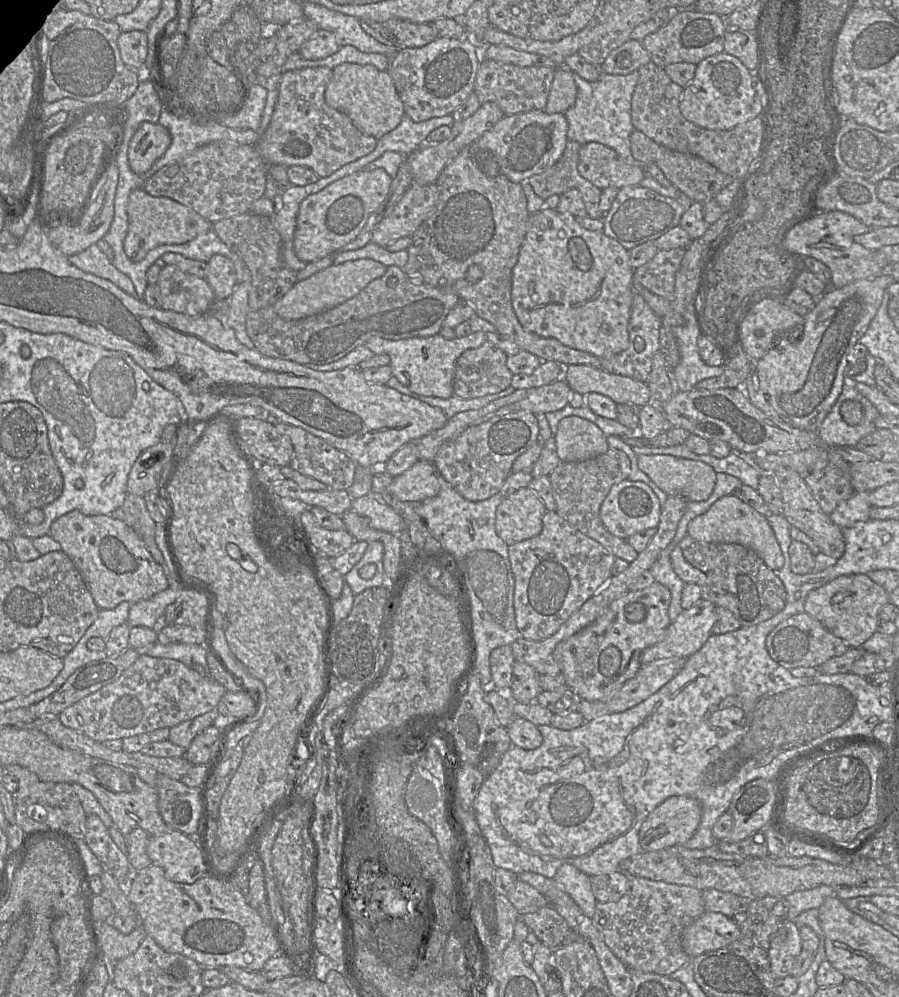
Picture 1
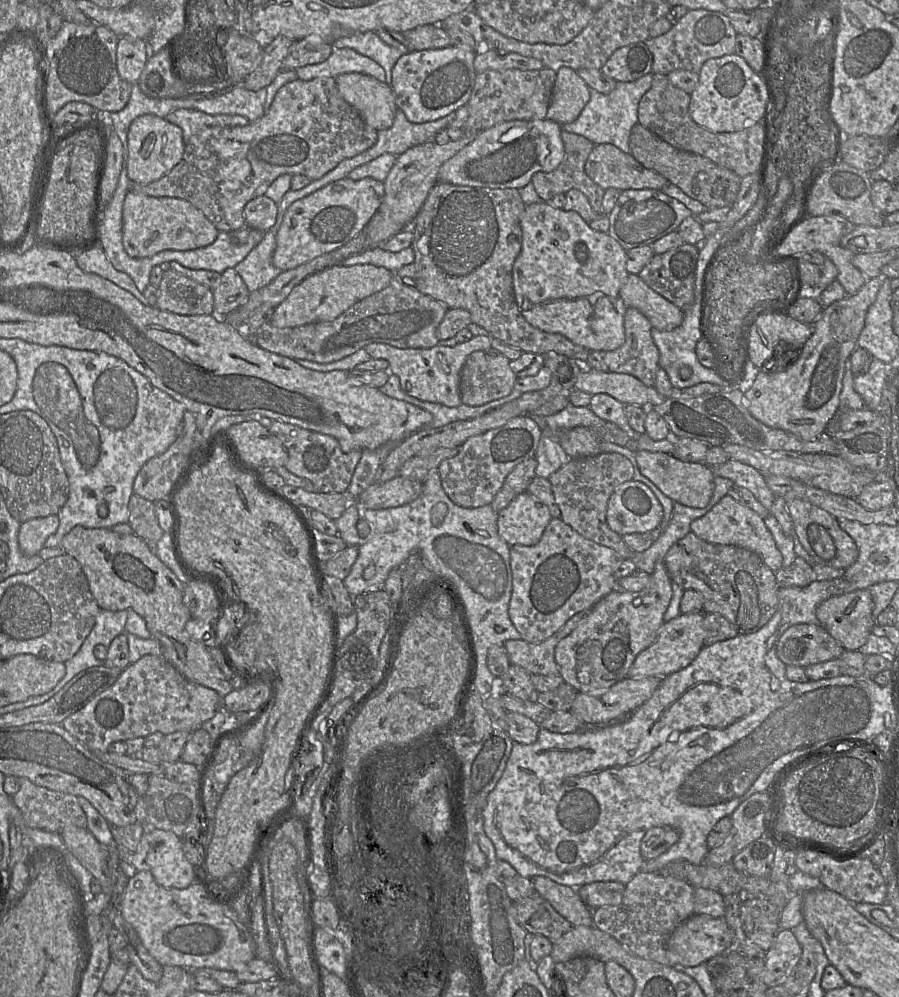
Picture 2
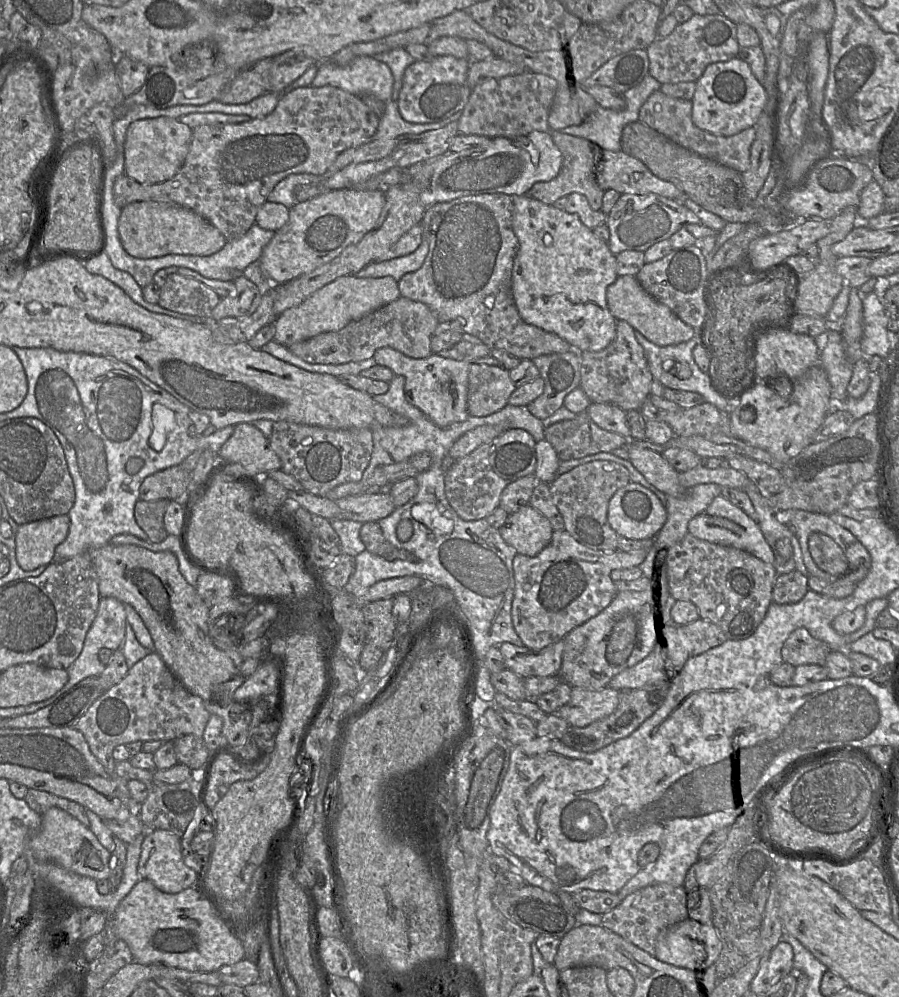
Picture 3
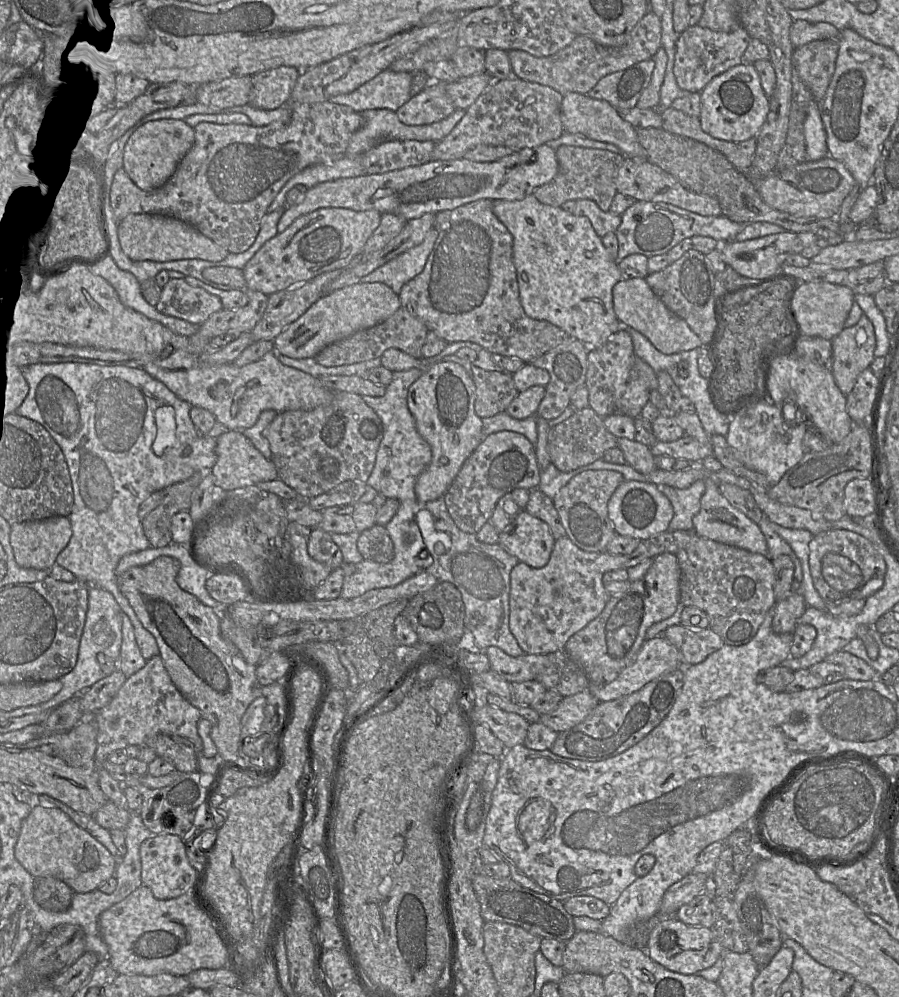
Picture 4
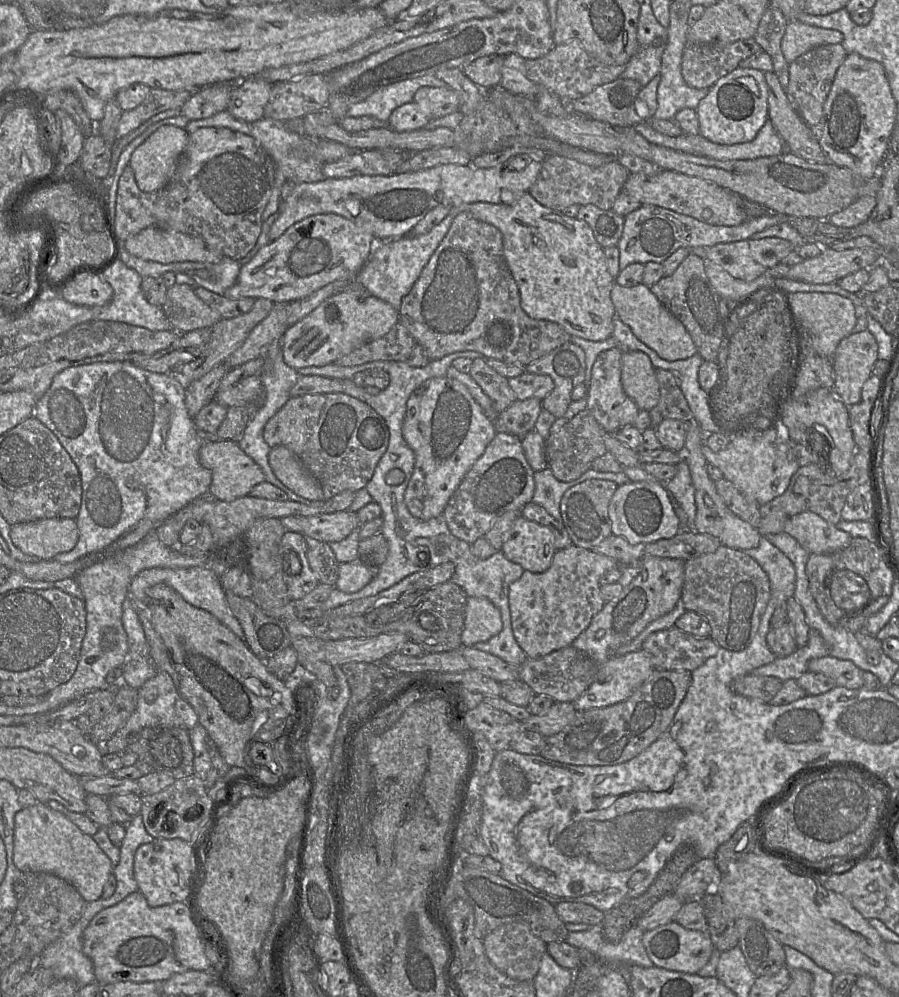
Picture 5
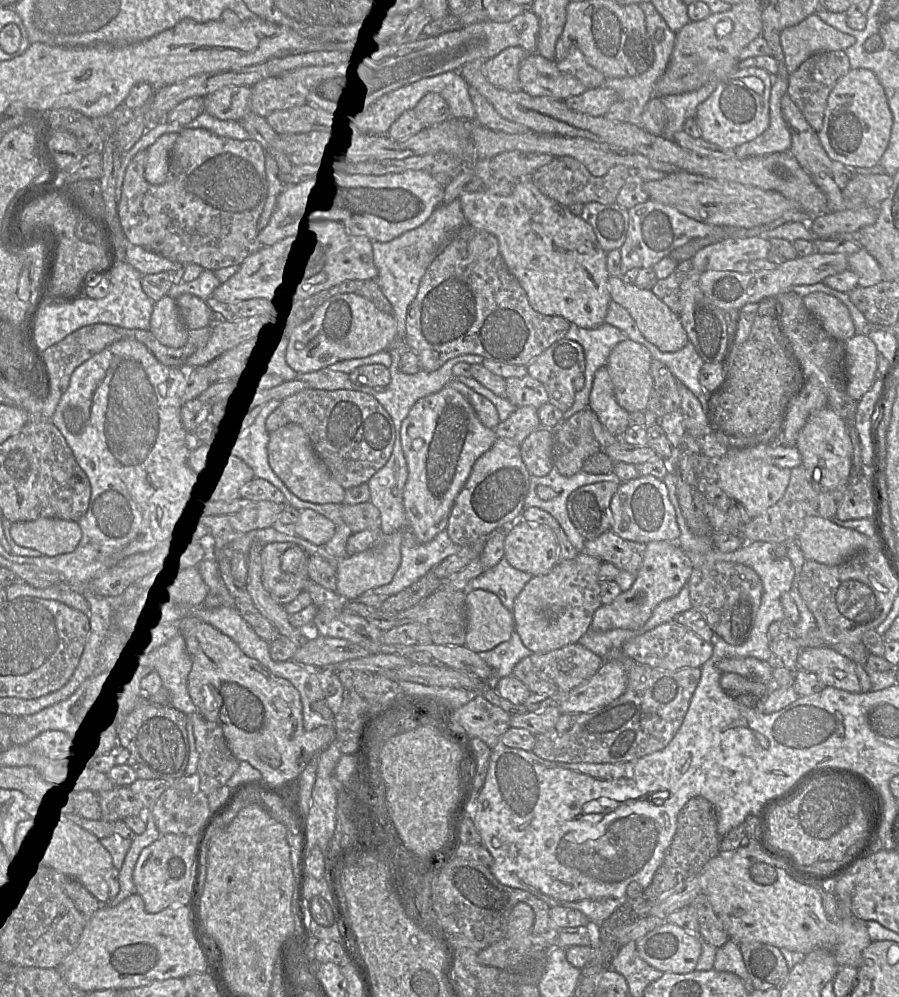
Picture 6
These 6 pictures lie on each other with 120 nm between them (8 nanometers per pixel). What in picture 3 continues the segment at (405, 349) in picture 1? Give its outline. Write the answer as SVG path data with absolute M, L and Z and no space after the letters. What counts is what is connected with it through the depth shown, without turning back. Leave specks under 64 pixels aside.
M484 343L475 344L462 359L452 359L431 353L424 358L412 358L390 348L382 347L375 351L376 364L392 370L394 375L405 378L404 395L407 401L416 406L423 414L439 427L447 427L456 422L465 421L467 411L468 373L473 359L490 354L490 348Z

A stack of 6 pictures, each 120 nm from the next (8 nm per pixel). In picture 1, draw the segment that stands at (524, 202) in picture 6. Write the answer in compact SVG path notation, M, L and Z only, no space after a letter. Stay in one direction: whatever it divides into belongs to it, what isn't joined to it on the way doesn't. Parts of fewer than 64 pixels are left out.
M543 207L530 214L518 261L512 270L512 307L524 330L544 338L554 338L565 346L598 358L609 358L629 346L633 271L629 263L629 251L616 240L602 231L583 228L570 213Z

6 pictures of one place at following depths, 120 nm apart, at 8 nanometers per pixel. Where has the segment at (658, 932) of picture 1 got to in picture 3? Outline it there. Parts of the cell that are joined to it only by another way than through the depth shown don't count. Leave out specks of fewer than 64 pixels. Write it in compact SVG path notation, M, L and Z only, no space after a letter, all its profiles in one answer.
M657 883L626 896L615 908L602 915L601 925L655 956L655 944L659 933L687 918L687 892L683 885Z

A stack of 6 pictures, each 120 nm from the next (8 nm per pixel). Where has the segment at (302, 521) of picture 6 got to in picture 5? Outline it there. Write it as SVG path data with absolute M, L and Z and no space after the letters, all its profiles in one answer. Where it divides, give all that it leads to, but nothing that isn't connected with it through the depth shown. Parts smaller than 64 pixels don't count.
M347 509L306 517L303 534L307 539L329 543L346 538L356 527L360 527L357 514Z

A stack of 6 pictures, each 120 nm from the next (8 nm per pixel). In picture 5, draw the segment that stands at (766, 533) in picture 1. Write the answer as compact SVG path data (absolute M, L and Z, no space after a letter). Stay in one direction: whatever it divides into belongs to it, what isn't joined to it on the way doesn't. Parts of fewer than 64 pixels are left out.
M692 418L686 422L684 460L688 465L695 489L696 515L694 529L700 533L707 533L718 538L722 545L733 549L745 551L757 547L761 537L758 529L735 515L717 493L715 482L709 477L706 470L706 463L708 462L702 453L703 442L705 442L705 434L698 422Z

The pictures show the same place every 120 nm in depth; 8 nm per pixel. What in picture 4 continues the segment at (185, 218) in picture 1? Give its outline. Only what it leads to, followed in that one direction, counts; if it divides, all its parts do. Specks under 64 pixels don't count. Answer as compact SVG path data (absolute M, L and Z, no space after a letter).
M131 214L119 222L118 238L124 254L133 261L168 262L183 259L200 259L217 262L229 252L195 227L164 215Z

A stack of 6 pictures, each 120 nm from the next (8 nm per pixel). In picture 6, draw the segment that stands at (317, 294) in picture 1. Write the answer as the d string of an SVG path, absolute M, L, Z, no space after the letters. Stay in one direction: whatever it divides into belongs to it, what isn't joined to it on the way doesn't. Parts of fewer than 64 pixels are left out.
M356 294L336 295L293 331L289 366L298 374L318 371L339 361L386 351L396 337L397 325L393 315L381 312L372 302Z

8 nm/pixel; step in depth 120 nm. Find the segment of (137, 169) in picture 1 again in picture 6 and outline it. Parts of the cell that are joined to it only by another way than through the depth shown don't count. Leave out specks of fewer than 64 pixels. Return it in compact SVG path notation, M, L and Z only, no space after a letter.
M166 133L147 149L145 179L152 185L162 184L167 176L169 155L178 133Z

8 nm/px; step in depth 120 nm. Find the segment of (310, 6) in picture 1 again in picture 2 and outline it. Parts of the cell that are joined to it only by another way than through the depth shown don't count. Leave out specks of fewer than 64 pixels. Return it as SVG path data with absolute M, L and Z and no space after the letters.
M372 31L353 33L332 43L333 49L351 48L377 62L385 71L385 82L391 87L392 70L403 53L386 43Z

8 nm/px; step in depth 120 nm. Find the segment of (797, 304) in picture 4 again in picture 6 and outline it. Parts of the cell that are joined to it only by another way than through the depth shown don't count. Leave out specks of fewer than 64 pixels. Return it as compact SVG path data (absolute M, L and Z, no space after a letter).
M812 293L805 296L803 302L833 338L846 342L856 335L848 308L836 297L824 293Z

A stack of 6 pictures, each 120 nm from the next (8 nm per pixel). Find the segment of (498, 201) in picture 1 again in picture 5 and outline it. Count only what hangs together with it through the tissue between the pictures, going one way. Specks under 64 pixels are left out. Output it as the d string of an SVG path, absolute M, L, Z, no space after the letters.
M467 210L454 218L449 231L411 291L403 297L399 316L416 344L424 348L431 361L454 352L475 351L484 358L525 367L567 343L571 337L559 324L533 319L524 312L517 283L503 253L502 233L493 225L475 218Z

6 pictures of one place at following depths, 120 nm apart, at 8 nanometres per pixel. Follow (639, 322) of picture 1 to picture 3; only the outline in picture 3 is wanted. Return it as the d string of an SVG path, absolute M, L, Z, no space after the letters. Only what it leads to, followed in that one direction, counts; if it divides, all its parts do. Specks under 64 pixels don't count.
M618 320L616 337L601 351L583 351L581 355L581 382L591 403L614 404L623 410L640 410L650 396L653 376L647 357L636 338L636 329L626 320Z

